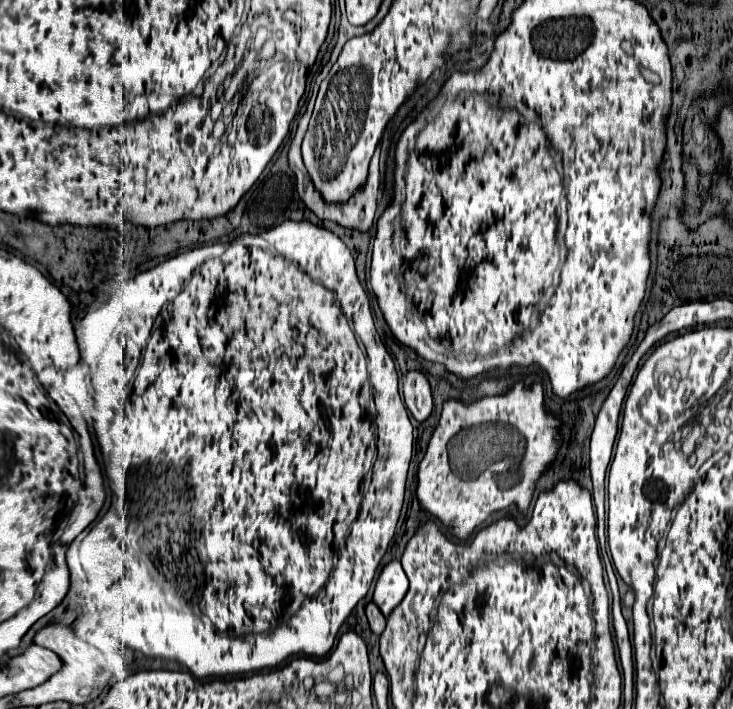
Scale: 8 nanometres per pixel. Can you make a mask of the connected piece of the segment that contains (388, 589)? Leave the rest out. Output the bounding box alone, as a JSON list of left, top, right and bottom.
[374,560,408,614]

